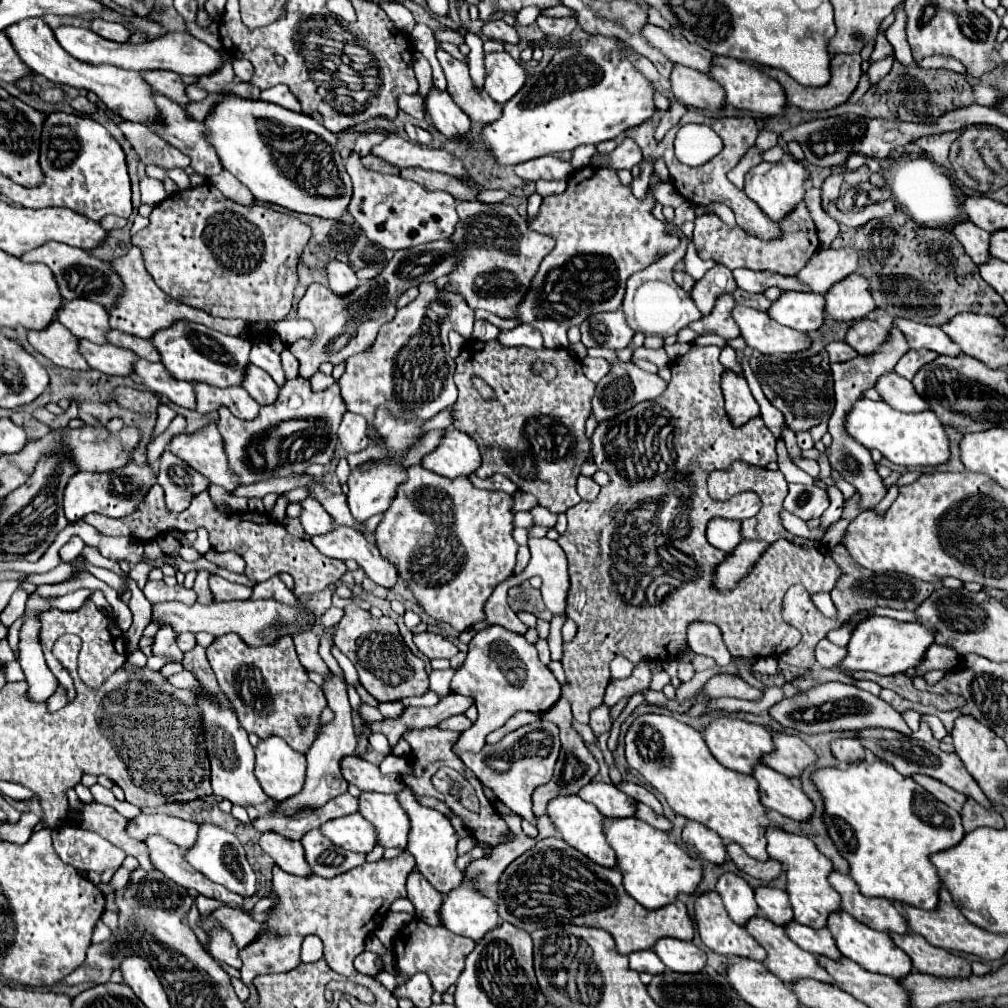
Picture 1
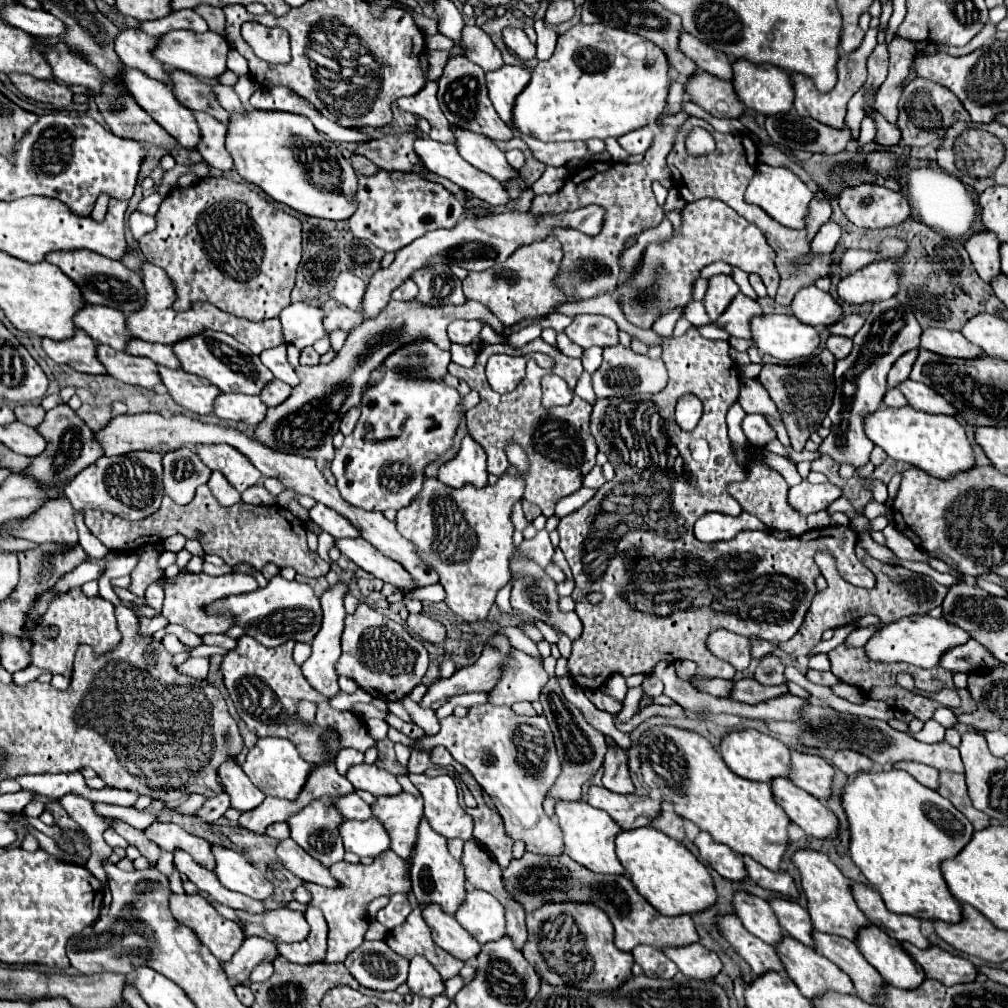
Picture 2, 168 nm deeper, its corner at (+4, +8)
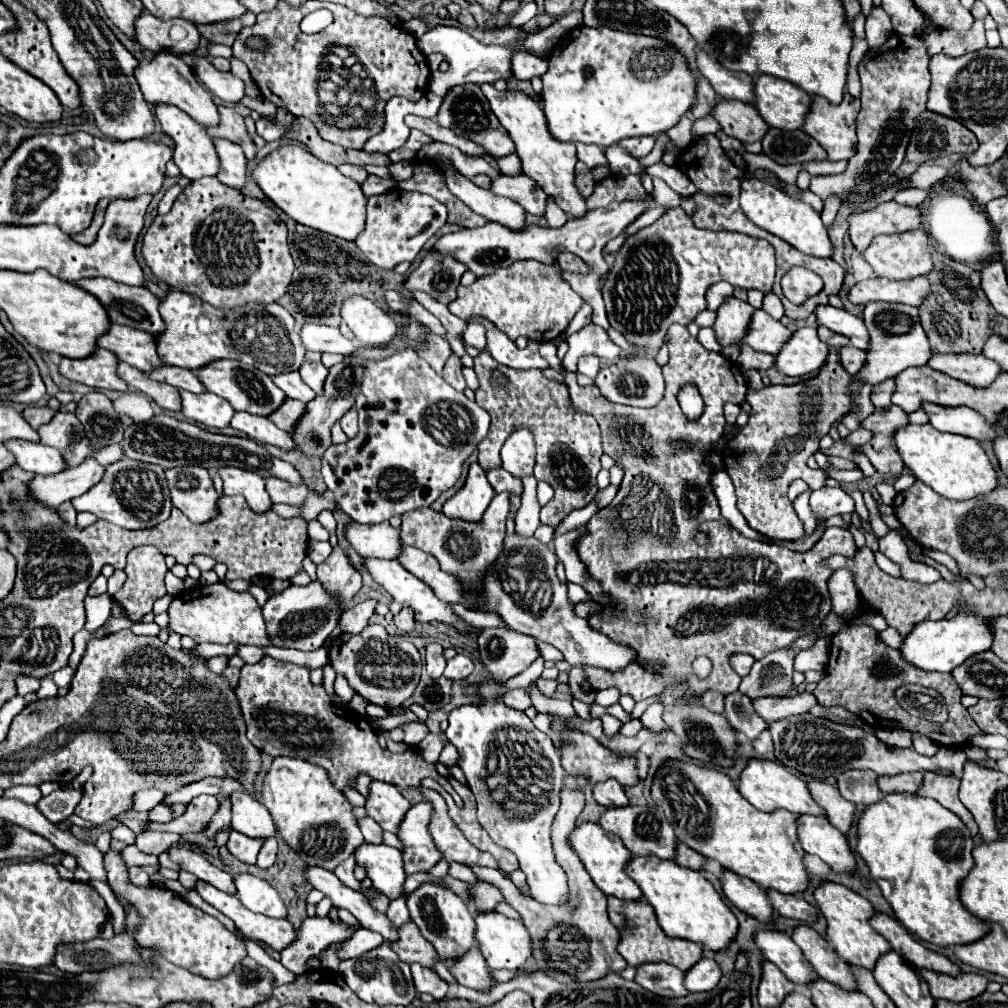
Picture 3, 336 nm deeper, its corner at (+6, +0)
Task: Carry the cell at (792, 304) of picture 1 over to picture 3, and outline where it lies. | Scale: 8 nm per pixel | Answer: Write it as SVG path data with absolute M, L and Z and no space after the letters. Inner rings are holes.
M820 306L816 308L816 316L818 316L820 326L826 326L842 336L848 336L852 340L852 346L860 350L870 350L870 334L864 322L856 318L854 314L834 308L834 306Z

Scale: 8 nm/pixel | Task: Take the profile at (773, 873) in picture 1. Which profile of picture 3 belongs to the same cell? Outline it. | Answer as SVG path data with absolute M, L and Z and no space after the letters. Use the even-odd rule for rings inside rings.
M768 890L768 898L770 898L774 910L784 918L802 920L808 924L818 920L818 910L800 896L786 896L786 894L776 894L776 890Z

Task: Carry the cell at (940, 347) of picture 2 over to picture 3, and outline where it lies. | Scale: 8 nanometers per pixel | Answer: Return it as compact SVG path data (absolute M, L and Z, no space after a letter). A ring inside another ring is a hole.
M932 354L928 366L974 388L990 386L1002 372L996 362L976 354Z

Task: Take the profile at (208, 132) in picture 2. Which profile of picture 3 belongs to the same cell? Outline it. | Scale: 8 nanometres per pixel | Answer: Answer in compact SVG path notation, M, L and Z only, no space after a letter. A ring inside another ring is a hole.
M220 138L214 140L214 144L220 154L220 174L216 178L234 190L242 190L246 184L246 172L248 172L248 160L242 148Z

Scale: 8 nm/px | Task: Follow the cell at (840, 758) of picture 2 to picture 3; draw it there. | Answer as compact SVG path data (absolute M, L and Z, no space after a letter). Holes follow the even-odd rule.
M848 770L838 778L838 790L844 798L854 804L876 804L882 800L882 794L876 786L876 774L870 770Z

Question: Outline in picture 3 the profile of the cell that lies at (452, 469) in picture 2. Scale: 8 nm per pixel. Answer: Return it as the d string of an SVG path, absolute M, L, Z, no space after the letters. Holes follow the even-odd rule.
M472 464L468 470L468 478L462 490L458 490L446 504L444 514L448 518L458 518L466 522L480 522L486 508L494 498L494 488L490 486L486 472L480 464Z

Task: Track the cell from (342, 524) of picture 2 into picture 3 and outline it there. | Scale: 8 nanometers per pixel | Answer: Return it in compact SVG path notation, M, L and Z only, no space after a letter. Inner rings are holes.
M390 522L382 524L358 524L346 526L346 538L364 558L398 560L402 550L400 528L392 528Z

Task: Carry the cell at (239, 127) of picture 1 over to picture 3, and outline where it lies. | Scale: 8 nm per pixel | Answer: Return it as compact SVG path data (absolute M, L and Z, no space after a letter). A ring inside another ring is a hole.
M288 142L258 162L252 178L258 182L262 192L298 224L338 236L348 242L354 242L364 230L366 196L362 194L360 184L342 176L336 166L316 160L308 148L298 142Z

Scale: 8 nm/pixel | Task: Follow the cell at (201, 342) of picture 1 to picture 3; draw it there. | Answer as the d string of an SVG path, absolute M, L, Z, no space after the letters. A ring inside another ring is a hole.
M216 360L216 362L210 362L204 370L196 370L196 376L208 388L208 392L218 394L220 398L228 400L238 412L250 412L250 414L256 414L256 416L258 414L260 416L270 416L286 400L286 394L272 382L270 376L266 376L258 368L252 368L246 362Z

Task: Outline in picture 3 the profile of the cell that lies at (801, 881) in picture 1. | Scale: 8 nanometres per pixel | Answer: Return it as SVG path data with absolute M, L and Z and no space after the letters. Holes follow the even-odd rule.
M824 882L820 888L816 888L814 898L816 898L820 912L824 914L826 922L828 922L828 942L834 946L834 950L838 952L838 956L842 960L850 962L852 966L862 966L862 968L872 970L876 966L876 960L882 954L892 950L888 940L884 940L870 926L870 918L876 914L876 910L872 908L872 904L866 898L862 898L860 894L856 894L854 890L850 890L842 884L832 884L832 882Z

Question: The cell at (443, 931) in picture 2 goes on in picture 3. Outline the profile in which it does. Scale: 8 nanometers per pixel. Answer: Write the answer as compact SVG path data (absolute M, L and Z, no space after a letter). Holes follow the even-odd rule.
M470 950L468 954L464 954L464 958L460 958L460 962L452 962L450 972L458 980L458 984L480 992L486 992L492 982L490 968L486 966L478 950Z

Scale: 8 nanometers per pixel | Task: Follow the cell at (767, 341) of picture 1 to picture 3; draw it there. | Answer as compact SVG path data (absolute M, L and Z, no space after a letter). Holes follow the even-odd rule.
M800 328L776 356L778 372L786 376L804 376L818 372L828 360L828 346L818 338L814 328Z

